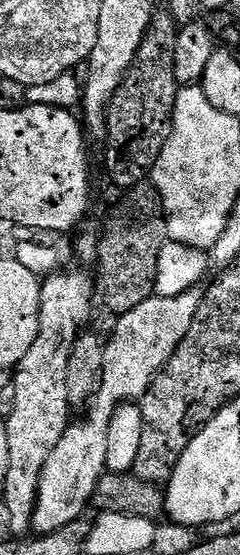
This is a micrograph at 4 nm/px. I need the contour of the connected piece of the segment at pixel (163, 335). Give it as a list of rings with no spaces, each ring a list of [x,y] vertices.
[[[200,287],[187,290],[178,296],[158,296],[154,294],[143,306],[135,306],[135,310],[120,313],[116,317],[117,325],[113,333],[107,336],[105,353],[103,354],[103,382],[95,394],[95,398],[89,401],[86,414],[82,420],[74,419],[69,429],[63,434],[59,446],[51,450],[51,458],[47,458],[47,466],[43,466],[43,474],[39,478],[39,490],[37,491],[37,505],[33,510],[34,533],[46,536],[52,532],[58,532],[63,526],[82,519],[86,515],[85,507],[90,507],[90,500],[95,494],[96,483],[107,471],[107,430],[111,426],[111,418],[115,410],[123,404],[132,404],[140,401],[141,397],[151,386],[151,382],[163,370],[163,366],[175,354],[179,342],[191,330],[191,322],[201,305],[203,295]]]

